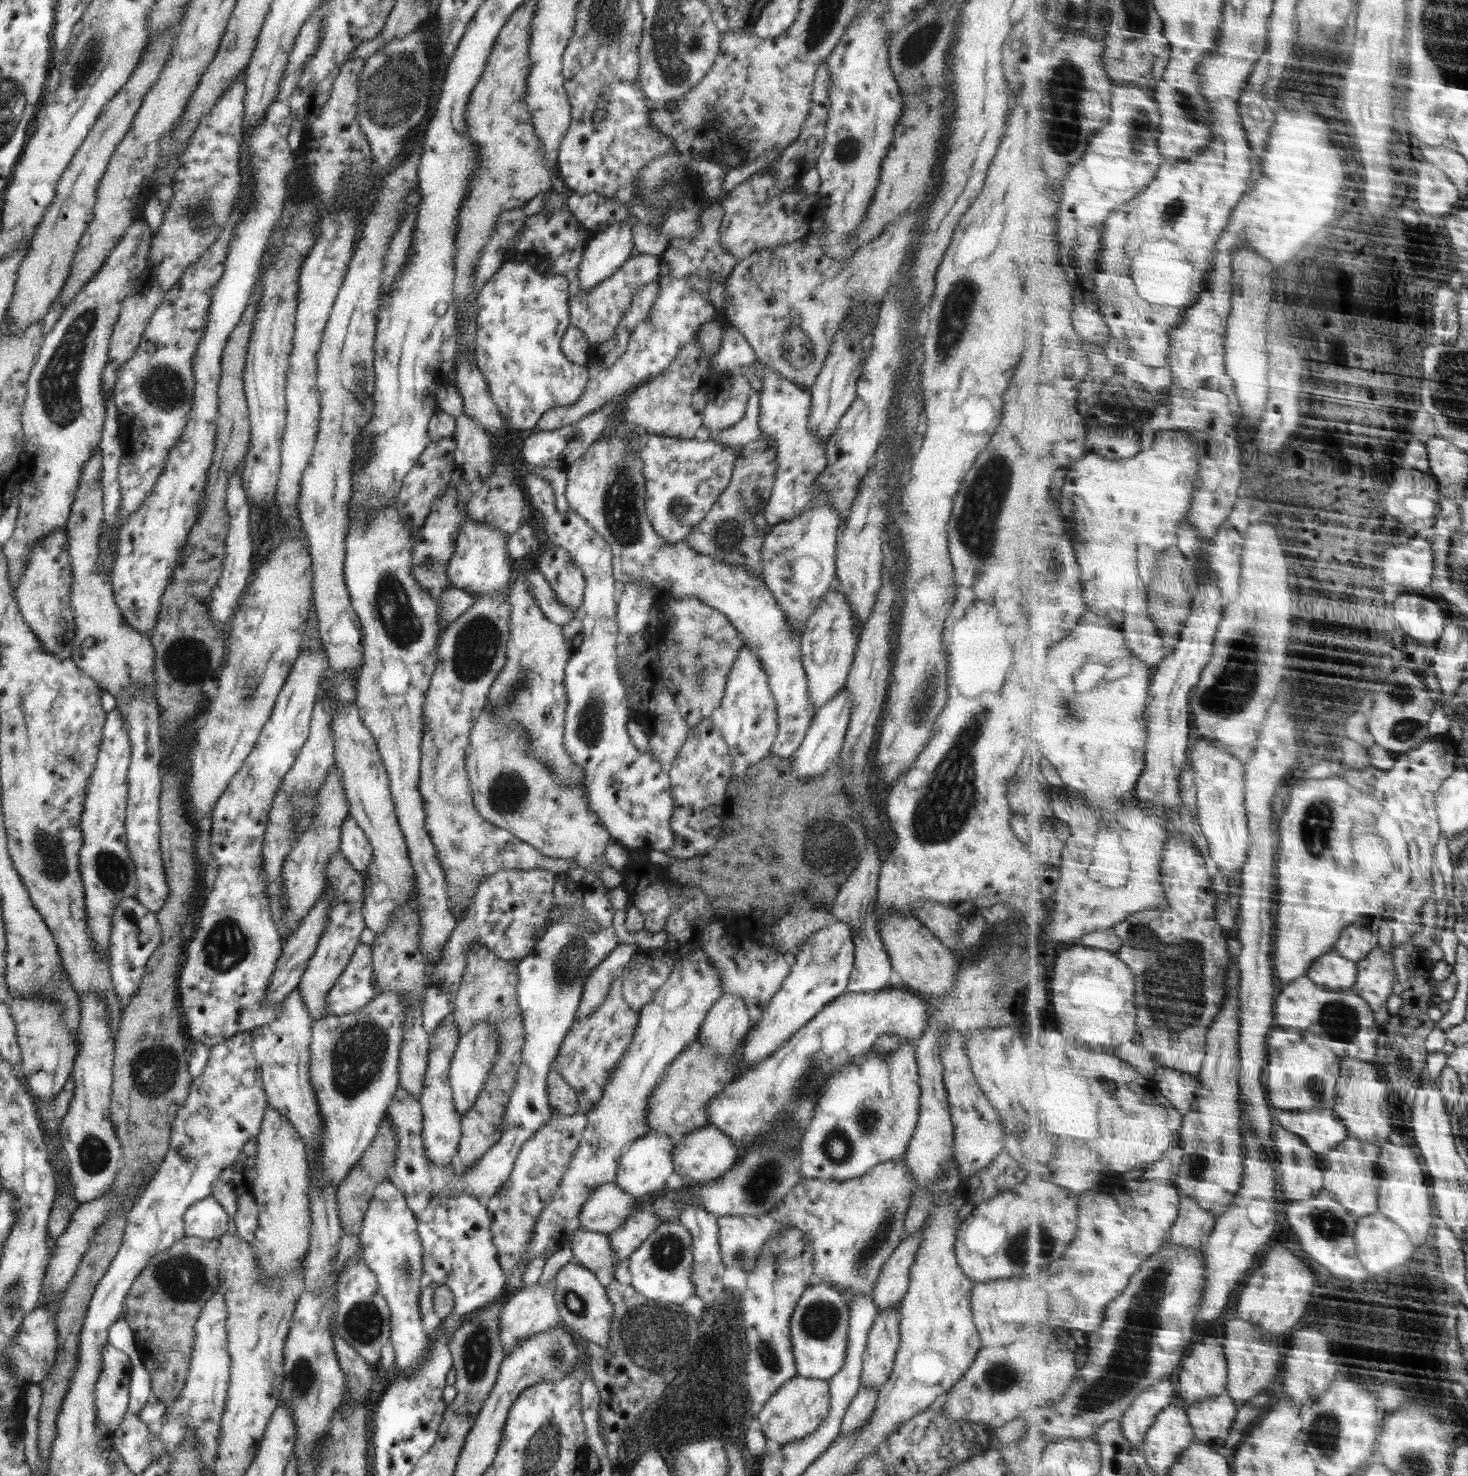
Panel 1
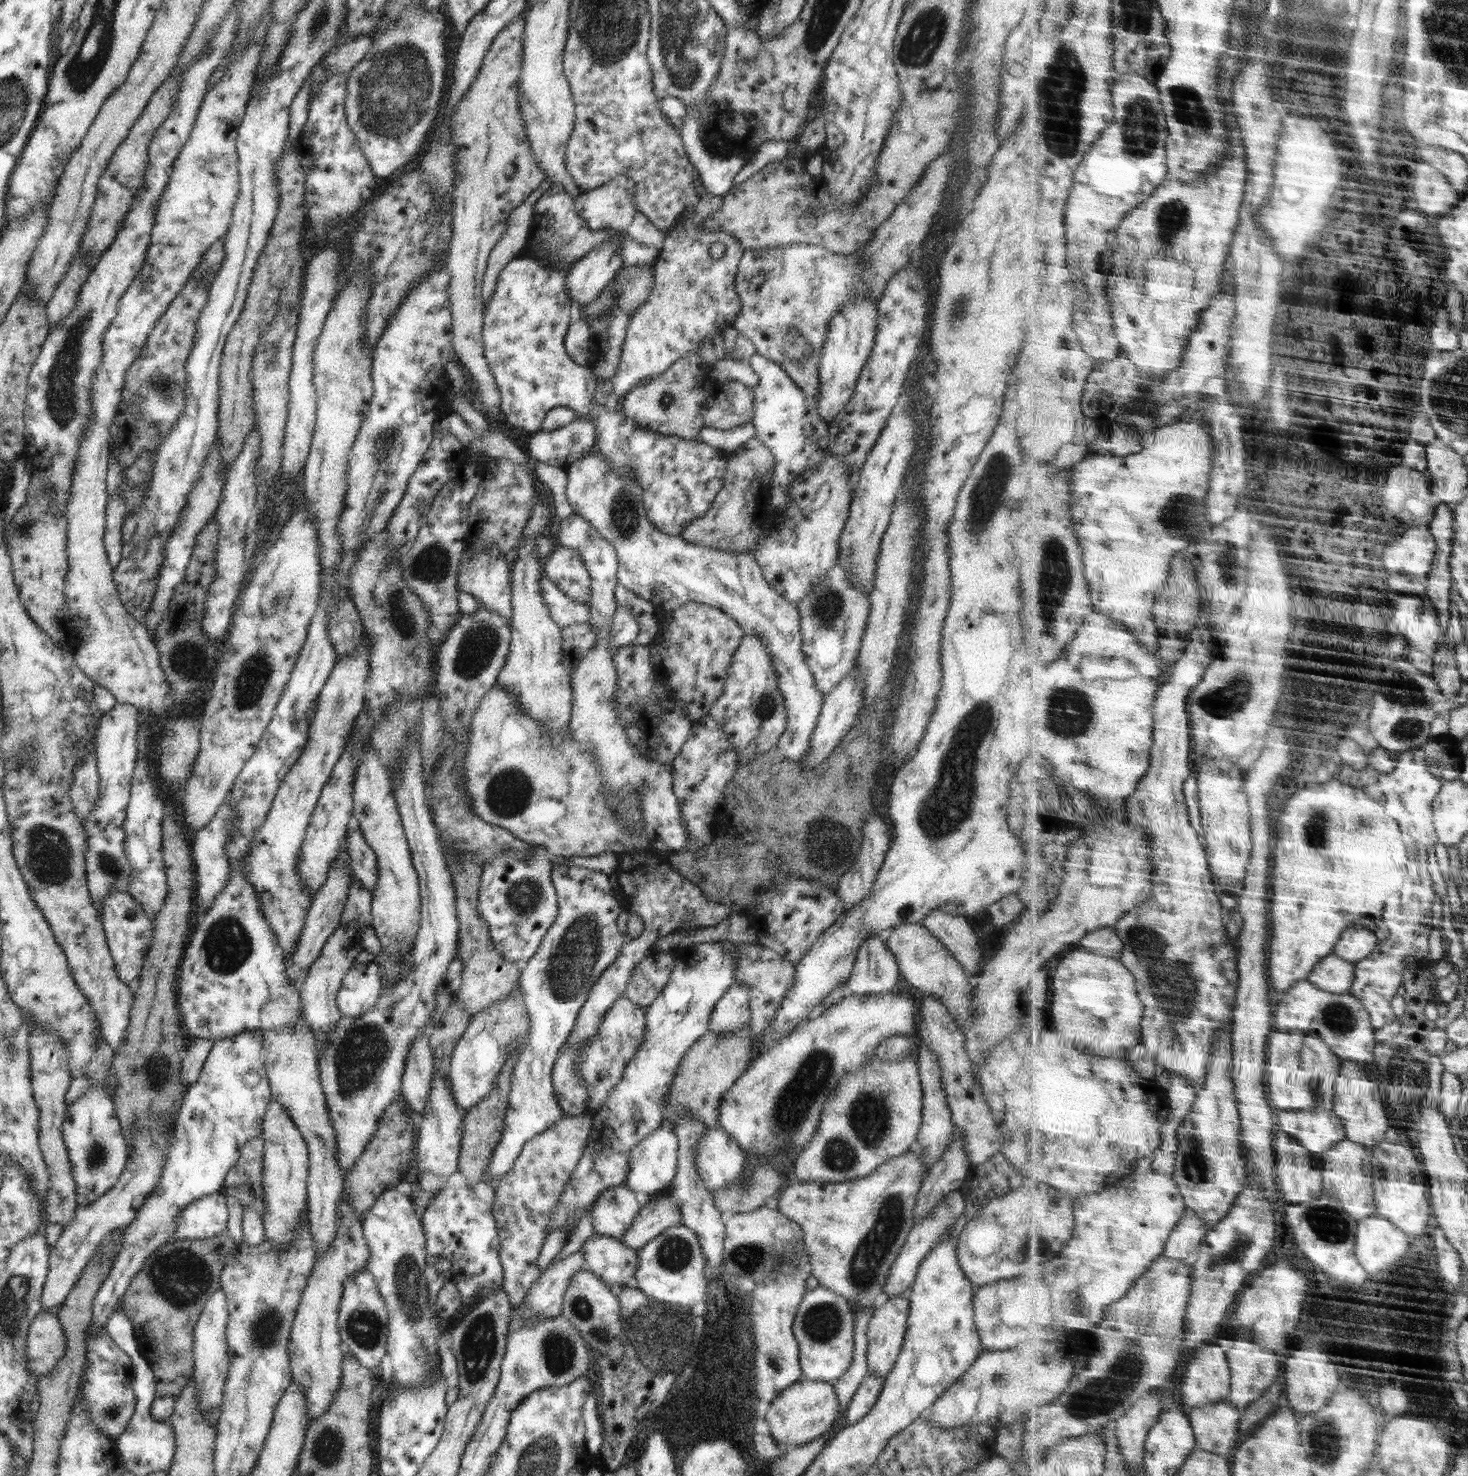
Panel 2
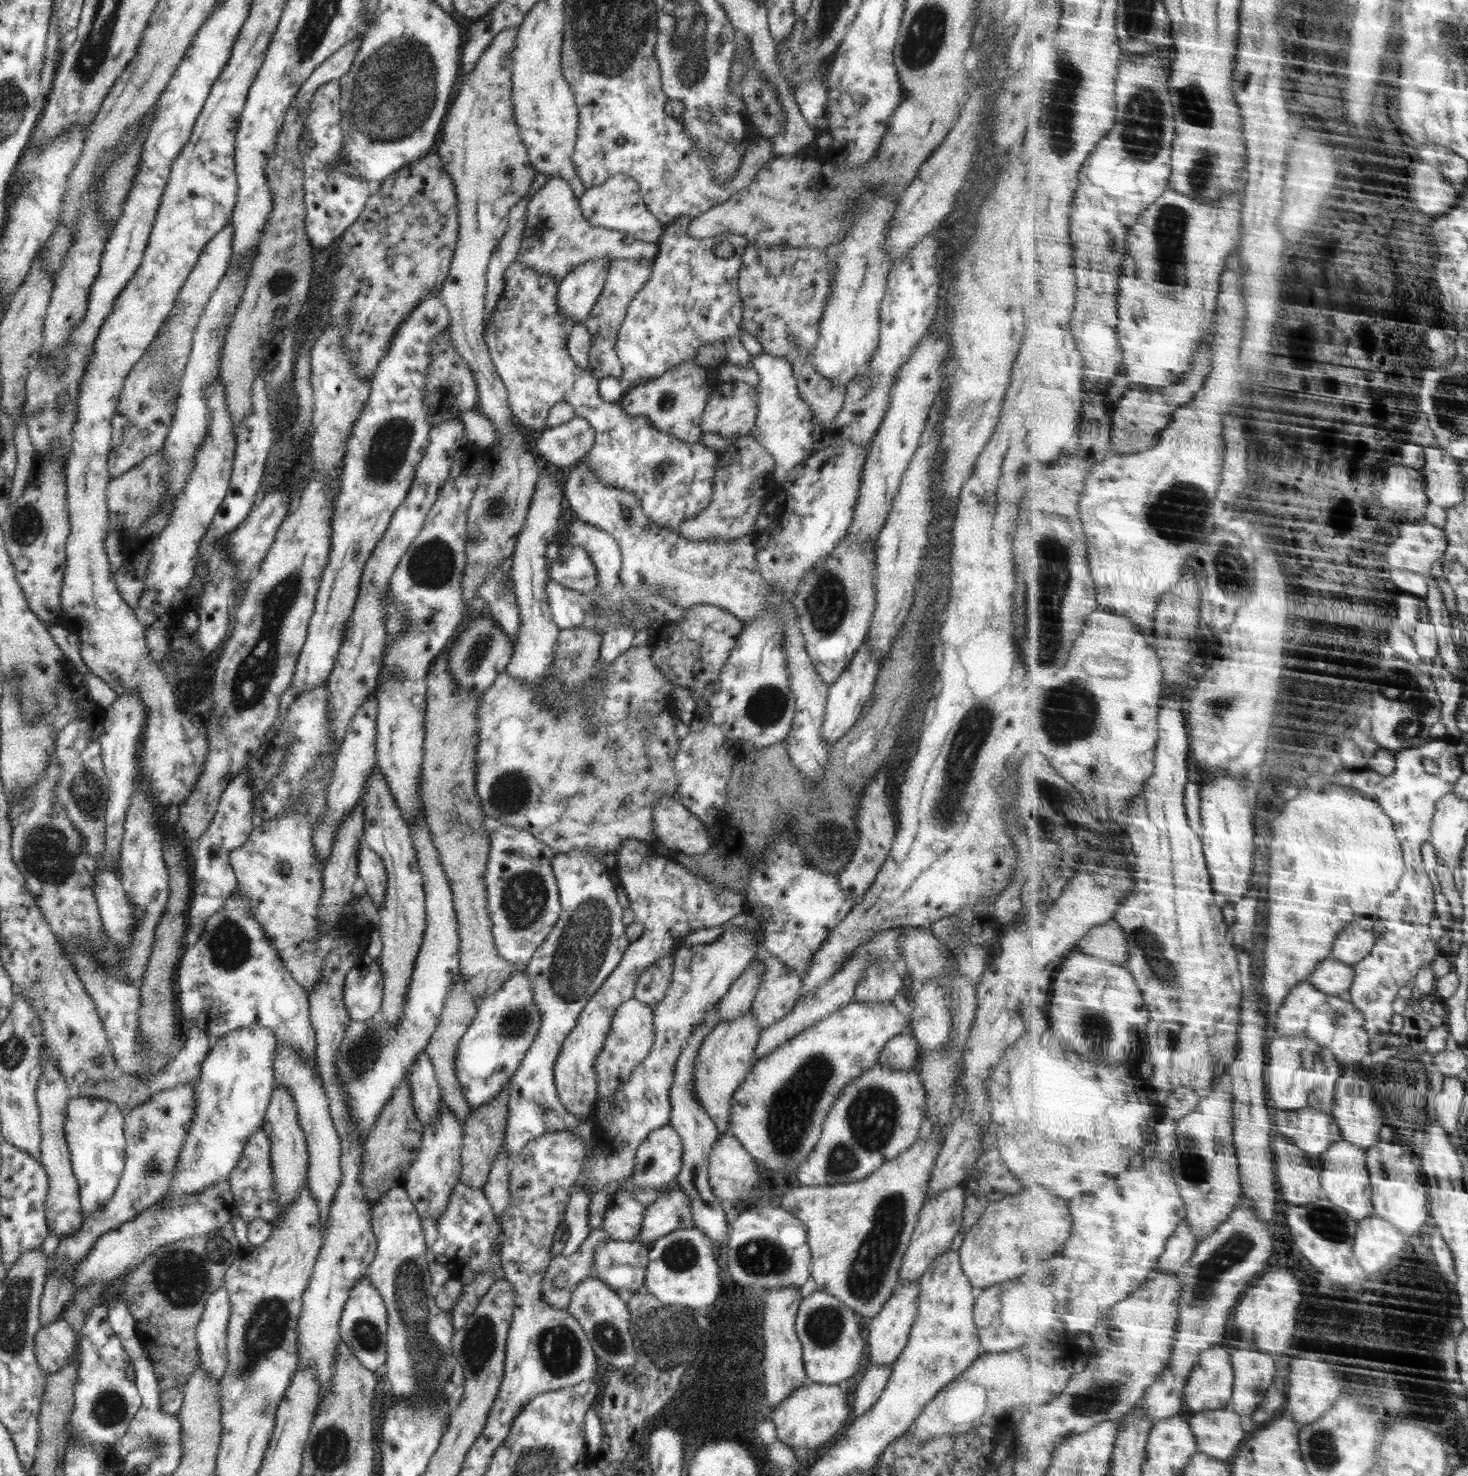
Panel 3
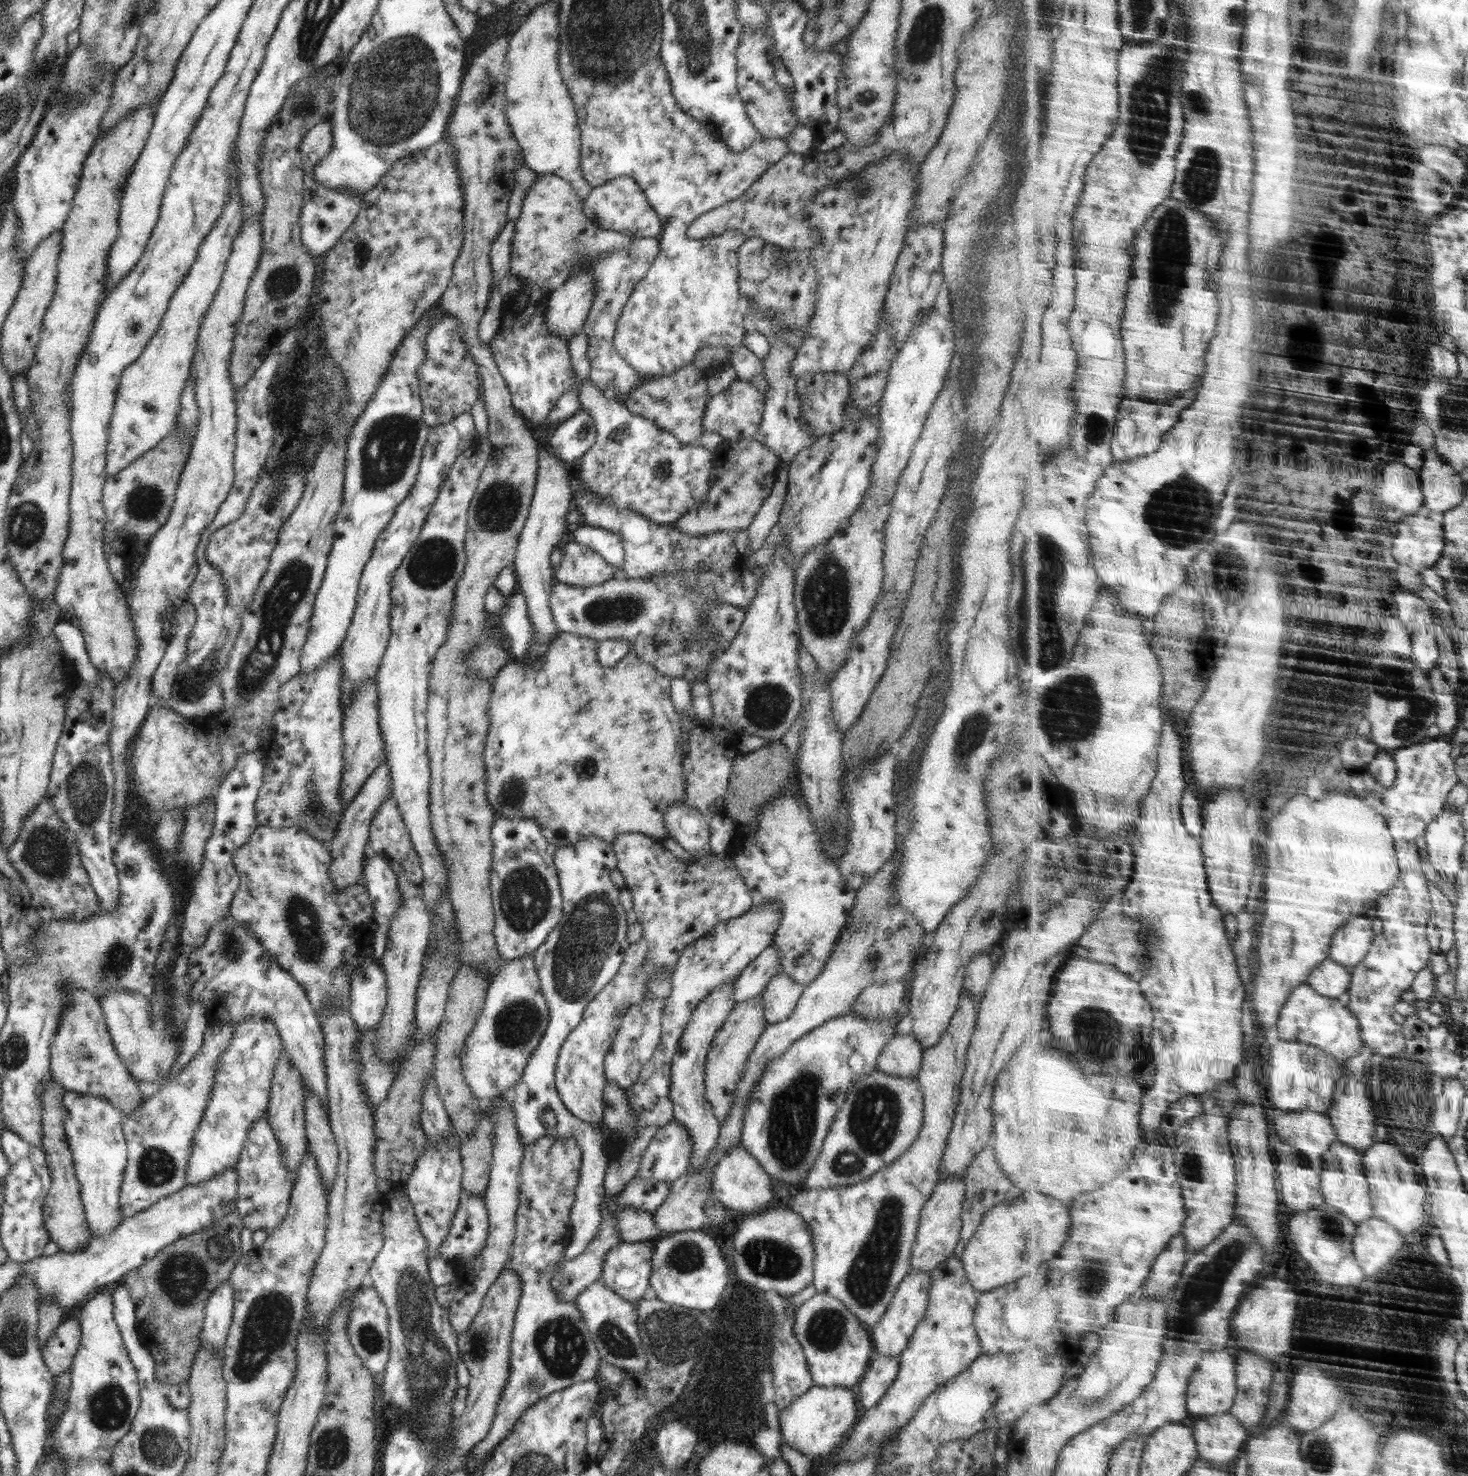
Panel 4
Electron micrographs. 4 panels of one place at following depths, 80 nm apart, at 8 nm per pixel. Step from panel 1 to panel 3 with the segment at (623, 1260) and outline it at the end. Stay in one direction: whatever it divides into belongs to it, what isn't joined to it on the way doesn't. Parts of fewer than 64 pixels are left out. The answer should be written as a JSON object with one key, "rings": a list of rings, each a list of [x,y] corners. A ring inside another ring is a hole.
{"rings":[[[675,1179],[660,1188],[658,1198],[645,1207],[642,1230],[632,1240],[648,1244],[658,1237],[684,1228],[694,1228],[694,1217],[689,1196]]]}

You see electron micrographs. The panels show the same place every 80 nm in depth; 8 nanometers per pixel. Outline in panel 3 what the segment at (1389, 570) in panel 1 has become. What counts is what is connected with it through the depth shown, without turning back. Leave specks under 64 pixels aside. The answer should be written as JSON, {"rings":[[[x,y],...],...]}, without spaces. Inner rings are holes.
{"rings":[[[1426,519],[1403,524],[1402,536],[1388,550],[1388,562],[1412,572],[1434,571],[1449,549],[1448,533]]]}

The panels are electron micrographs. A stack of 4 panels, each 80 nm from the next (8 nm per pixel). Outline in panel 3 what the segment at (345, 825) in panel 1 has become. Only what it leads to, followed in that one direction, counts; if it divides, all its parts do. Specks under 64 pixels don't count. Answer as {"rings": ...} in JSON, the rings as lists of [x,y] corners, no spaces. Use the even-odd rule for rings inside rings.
{"rings":[[[364,842],[360,843],[357,859],[357,873],[364,881],[367,895],[378,912],[388,892],[387,872],[383,860]]]}

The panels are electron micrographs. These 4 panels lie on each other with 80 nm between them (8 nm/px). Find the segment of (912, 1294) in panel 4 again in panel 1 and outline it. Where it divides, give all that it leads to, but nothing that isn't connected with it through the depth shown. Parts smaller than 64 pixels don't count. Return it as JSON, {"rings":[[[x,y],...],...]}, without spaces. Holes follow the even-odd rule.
{"rings":[[[899,1307],[891,1310],[880,1309],[873,1321],[862,1356],[860,1380],[861,1386],[871,1386],[879,1390],[894,1367],[900,1342]]]}

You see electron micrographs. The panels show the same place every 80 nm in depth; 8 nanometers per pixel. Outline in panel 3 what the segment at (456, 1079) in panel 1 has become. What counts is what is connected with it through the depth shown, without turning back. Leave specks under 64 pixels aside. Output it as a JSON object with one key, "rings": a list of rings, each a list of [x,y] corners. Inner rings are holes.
{"rings":[[[525,967],[517,968],[494,994],[480,1000],[476,1016],[460,1039],[455,1058],[457,1079],[470,1105],[484,1105],[507,1088],[540,1025],[541,1014],[533,1001],[532,983]]]}

